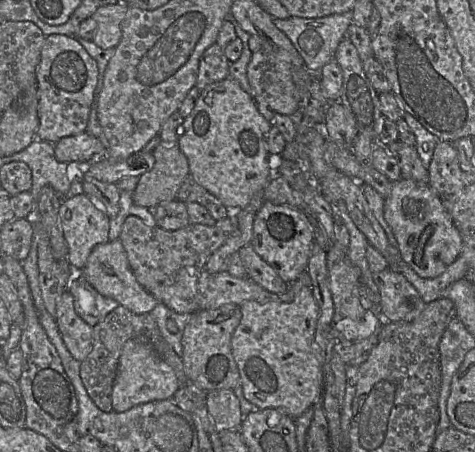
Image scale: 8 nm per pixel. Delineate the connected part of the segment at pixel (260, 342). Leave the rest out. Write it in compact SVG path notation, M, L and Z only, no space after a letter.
M303 286L292 302L244 301L239 305L242 319L231 338L233 357L240 372L243 392L247 400L259 409L277 409L292 418L297 418L313 407L320 398L324 386L321 354L315 341L319 317L318 303L312 288Z

